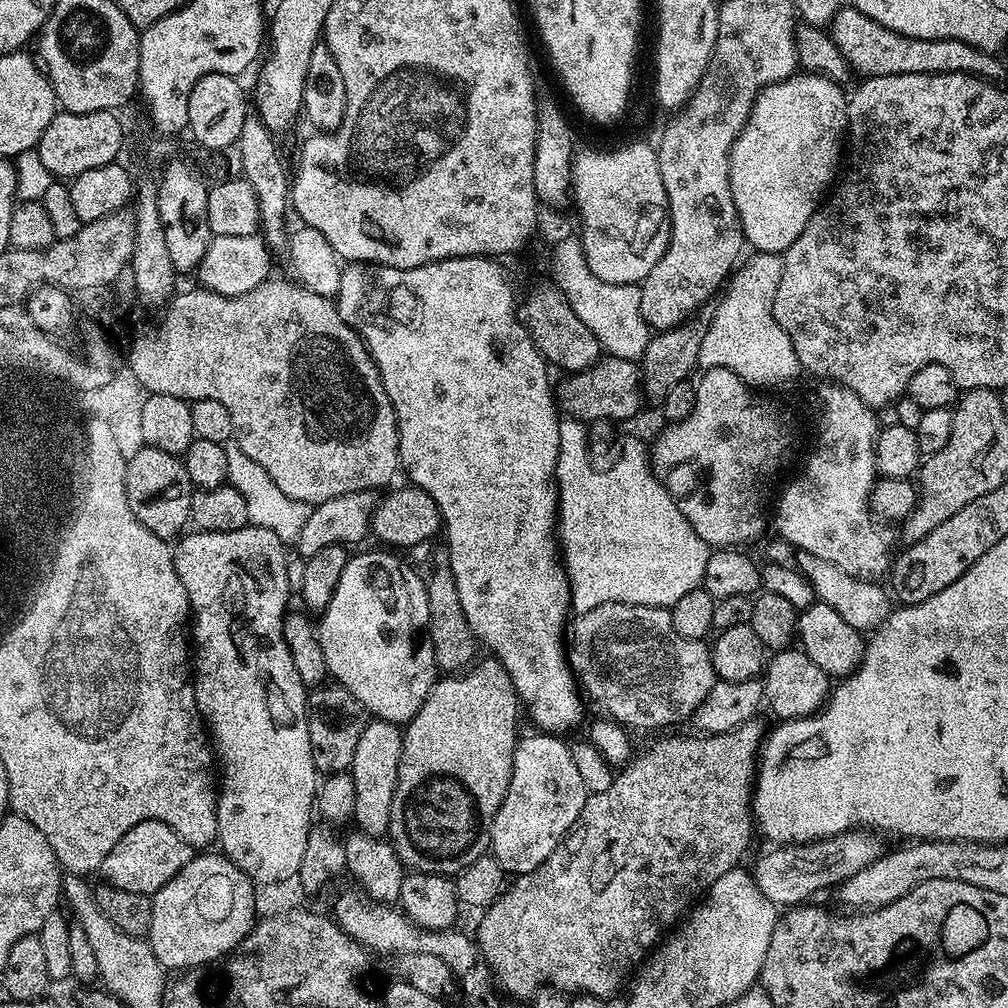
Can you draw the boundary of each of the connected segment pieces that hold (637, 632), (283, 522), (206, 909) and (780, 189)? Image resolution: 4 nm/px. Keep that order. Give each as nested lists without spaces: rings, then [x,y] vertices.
[[[603,603],[596,606],[593,610],[581,613],[573,621],[574,630],[570,636],[570,645],[568,648],[569,664],[572,667],[573,675],[576,676],[579,685],[583,691],[605,711],[603,712],[609,719],[626,728],[662,728],[676,724],[682,720],[691,719],[693,713],[696,712],[702,699],[706,698],[706,694],[710,692],[714,684],[717,683],[717,676],[713,670],[712,657],[709,645],[701,640],[682,638],[673,628],[672,613],[667,608],[660,607],[644,607],[637,604],[626,603]]]
[[[234,442],[225,444],[224,449],[226,450],[226,470],[228,471],[227,483],[242,494],[243,501],[246,502],[248,524],[251,527],[265,528],[273,534],[278,534],[278,538],[286,546],[295,545],[296,539],[302,534],[302,526],[306,526],[306,518],[310,518],[312,513],[310,505],[282,494],[282,490],[278,490],[278,486],[274,483],[274,478],[270,478],[270,474],[266,474],[266,470],[262,470],[262,466],[258,466],[258,462],[254,462],[254,458],[246,458],[246,454],[242,454],[242,450]]]
[[[208,854],[193,855],[192,861],[186,866],[182,866],[182,870],[178,870],[178,874],[174,874],[174,878],[170,878],[170,882],[166,882],[166,886],[162,886],[162,890],[158,890],[152,896],[152,921],[150,922],[150,930],[146,937],[149,946],[152,947],[154,954],[157,955],[158,962],[166,970],[172,968],[184,968],[180,970],[196,970],[201,966],[199,964],[208,964],[211,960],[216,960],[227,957],[229,954],[235,953],[240,945],[244,943],[244,939],[248,933],[252,931],[254,925],[257,923],[258,915],[255,906],[255,894],[257,885],[253,884],[250,877],[242,870],[238,870],[238,866],[234,866],[234,862],[230,862],[227,856],[223,854],[215,854],[216,856],[204,856]]]
[[[801,71],[799,74],[785,80],[776,80],[773,84],[767,84],[756,95],[756,101],[750,110],[746,126],[738,134],[736,141],[732,143],[730,158],[728,159],[730,194],[734,198],[734,206],[738,210],[738,218],[744,231],[744,239],[751,247],[753,244],[753,249],[756,252],[784,253],[794,242],[794,238],[798,238],[798,234],[802,234],[806,222],[810,222],[810,218],[825,199],[826,193],[833,187],[838,176],[838,169],[842,164],[842,137],[845,135],[848,126],[848,96],[840,88],[843,87],[828,76],[819,76],[817,72]]]

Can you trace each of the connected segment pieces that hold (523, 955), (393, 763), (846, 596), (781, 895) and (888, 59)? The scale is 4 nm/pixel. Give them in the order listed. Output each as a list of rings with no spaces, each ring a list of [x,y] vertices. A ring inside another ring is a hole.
[[[753,718],[735,728],[734,731],[717,736],[703,734],[672,736],[669,740],[662,740],[654,745],[649,752],[644,753],[637,760],[635,757],[631,762],[623,765],[617,771],[620,773],[613,778],[609,788],[604,788],[601,792],[593,791],[589,795],[576,824],[569,829],[568,835],[553,850],[553,853],[537,869],[517,875],[505,887],[500,897],[488,908],[483,909],[481,916],[484,917],[481,918],[476,932],[474,931],[474,939],[478,945],[479,955],[492,969],[495,983],[499,987],[501,984],[505,988],[503,991],[509,997],[517,996],[518,999],[527,1001],[535,996],[540,988],[551,986],[565,994],[609,998],[608,996],[614,995],[619,990],[620,983],[624,979],[627,981],[637,971],[641,961],[661,943],[665,933],[703,897],[708,888],[714,886],[714,882],[718,882],[722,874],[726,874],[741,863],[740,859],[748,848],[748,839],[751,838],[752,832],[754,836],[751,791],[756,778],[758,753],[766,736],[766,728],[763,728],[758,721],[759,719]]]
[[[369,719],[354,749],[354,762],[350,769],[354,778],[354,814],[352,820],[361,832],[387,837],[390,826],[390,806],[394,802],[394,790],[398,782],[398,762],[402,754],[403,731],[385,720]]]
[[[779,538],[773,539],[773,544],[765,550],[765,561],[768,564],[795,565],[801,576],[808,581],[811,586],[815,599],[821,604],[830,606],[830,610],[838,610],[838,615],[850,626],[854,626],[862,634],[871,633],[873,630],[887,620],[890,611],[888,604],[889,593],[879,587],[879,583],[869,580],[858,580],[854,576],[846,574],[844,570],[838,570],[838,566],[828,564],[826,558],[814,558],[814,554],[800,552],[799,555],[794,551],[792,545]],[[796,556],[798,557],[796,560]],[[796,560],[796,564],[794,563]]]
[[[868,830],[844,832],[828,840],[813,840],[810,844],[778,846],[768,850],[754,867],[754,879],[761,894],[777,906],[800,906],[823,888],[835,889],[858,870],[870,866],[882,854],[879,835]]]
[[[842,6],[836,12],[830,25],[830,35],[834,46],[846,58],[853,73],[861,72],[861,77],[889,76],[890,74],[938,74],[954,72],[967,76],[979,76],[981,80],[1000,82],[1004,76],[1004,64],[999,55],[983,52],[980,48],[954,38],[931,40],[930,38],[910,38],[894,30],[886,30],[874,18],[866,18],[856,8]]]

